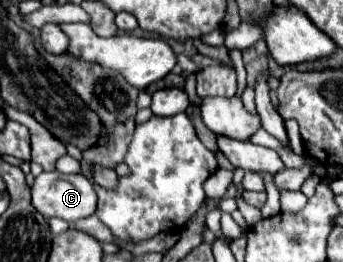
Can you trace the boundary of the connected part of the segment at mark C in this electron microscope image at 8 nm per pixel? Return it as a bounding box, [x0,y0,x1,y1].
[32,171,96,223]

